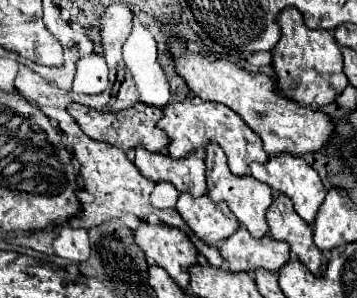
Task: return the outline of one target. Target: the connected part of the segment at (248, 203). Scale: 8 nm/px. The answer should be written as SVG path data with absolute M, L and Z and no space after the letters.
M209 144L205 150L205 164L207 164L207 196L213 202L225 202L229 210L235 214L235 218L251 232L253 238L267 236L267 220L265 212L273 202L273 192L267 188L267 184L251 178L251 176L233 176L227 166L227 158L221 148L215 148L215 144Z

